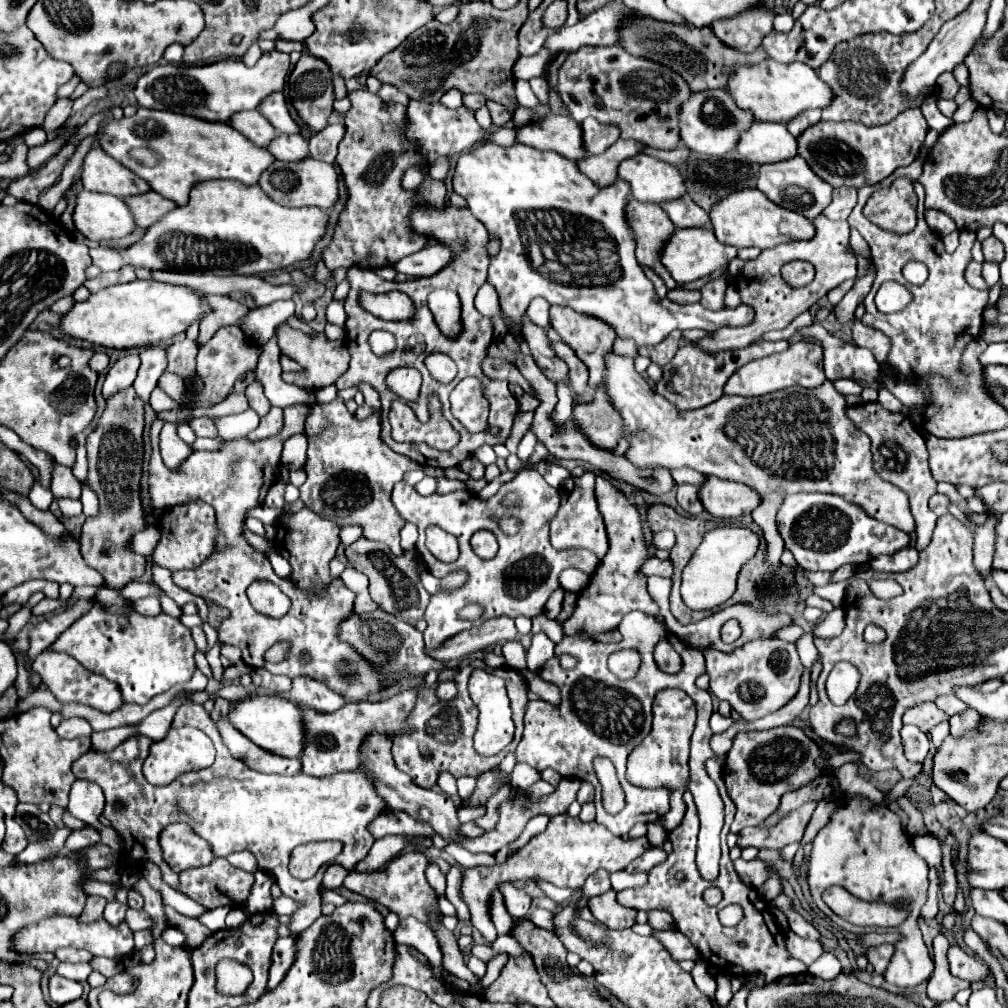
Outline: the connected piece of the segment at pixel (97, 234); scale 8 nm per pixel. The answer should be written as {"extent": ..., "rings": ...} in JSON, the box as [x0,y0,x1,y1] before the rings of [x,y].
{"extent":[72,190,134,240],"rings":[[[80,190],[72,220],[78,232],[90,240],[110,240],[134,230],[134,220],[124,200],[108,194]]]}

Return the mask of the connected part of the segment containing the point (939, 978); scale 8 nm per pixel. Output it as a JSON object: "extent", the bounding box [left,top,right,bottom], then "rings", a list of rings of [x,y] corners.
{"extent":[928,934,970,1004],"rings":[[[938,934],[934,938],[934,950],[932,950],[932,958],[934,958],[934,974],[928,980],[928,998],[934,1000],[936,1004],[940,1002],[948,1002],[956,996],[956,992],[960,992],[962,988],[968,988],[970,982],[968,980],[960,980],[956,976],[950,974],[948,970],[948,960],[946,960],[946,950],[948,950],[950,942],[944,934]]]}

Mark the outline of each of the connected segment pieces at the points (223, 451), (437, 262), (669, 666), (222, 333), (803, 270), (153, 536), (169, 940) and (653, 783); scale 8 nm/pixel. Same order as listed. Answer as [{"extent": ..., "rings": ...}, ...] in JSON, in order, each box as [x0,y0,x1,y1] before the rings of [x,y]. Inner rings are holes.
[{"extent":[148,404,380,698],"rings":[[[294,404],[283,409],[284,426],[280,434],[268,440],[250,442],[248,438],[238,438],[224,442],[220,450],[214,452],[192,452],[188,460],[184,460],[184,468],[180,472],[172,472],[164,466],[160,456],[154,452],[150,458],[150,478],[148,492],[152,498],[152,510],[170,508],[174,504],[184,504],[188,500],[204,500],[216,510],[216,542],[214,552],[206,558],[206,562],[192,570],[176,570],[172,572],[174,584],[178,588],[188,590],[194,596],[202,596],[204,600],[212,600],[218,608],[228,608],[230,618],[222,620],[216,628],[218,640],[238,646],[242,650],[242,660],[248,664],[248,654],[252,658],[252,666],[264,666],[272,674],[294,676],[312,676],[322,680],[328,688],[348,698],[360,698],[360,688],[356,684],[370,684],[368,692],[380,692],[380,678],[372,672],[372,666],[354,652],[350,644],[342,644],[338,640],[338,622],[352,614],[354,594],[344,588],[340,580],[334,580],[328,590],[318,594],[298,590],[288,578],[278,578],[268,562],[268,558],[252,548],[244,538],[244,520],[248,518],[248,510],[262,506],[270,482],[266,480],[268,468],[280,464],[282,444],[290,436],[304,432],[304,418],[308,414],[308,404]],[[256,580],[268,580],[278,584],[280,590],[291,600],[290,612],[284,618],[270,618],[256,612],[246,596],[246,588]],[[274,640],[290,640],[290,656],[282,664],[268,664],[264,660],[264,652],[274,644]],[[302,654],[308,654],[310,662],[302,664]]]},{"extent":[394,242,452,276],"rings":[[[432,242],[428,248],[412,256],[406,256],[398,264],[394,264],[394,270],[406,276],[432,276],[440,268],[444,268],[450,262],[450,258],[452,258],[452,252],[446,246]]]},{"extent":[654,640,682,674],"rings":[[[660,640],[660,644],[656,644],[656,648],[654,648],[654,660],[656,660],[658,668],[664,670],[664,672],[668,672],[668,674],[678,672],[680,664],[682,664],[678,652],[666,640]]]},{"extent":[157,326,262,409],"rings":[[[226,326],[226,328],[220,328],[212,336],[212,340],[208,344],[200,346],[200,350],[198,350],[196,374],[204,380],[204,390],[200,394],[187,392],[181,378],[167,371],[162,374],[157,386],[162,388],[181,407],[190,409],[199,407],[208,408],[208,406],[214,406],[214,404],[222,402],[224,398],[228,398],[232,394],[236,378],[244,376],[250,370],[256,370],[260,354],[262,354],[262,348],[256,346],[256,344],[252,344],[250,340],[246,340],[246,336],[236,326]]]},{"extent":[781,260,815,288],"rings":[[[793,260],[784,264],[781,269],[781,275],[784,280],[794,288],[802,287],[810,283],[815,276],[815,269],[813,265],[803,260]]]},{"extent":[128,528,160,556],"rings":[[[148,528],[148,530],[142,530],[138,534],[134,534],[128,542],[128,550],[130,552],[136,552],[136,554],[142,554],[142,556],[150,556],[156,542],[160,538],[160,532],[158,528]]]},{"extent":[162,926,186,946],"rings":[[[172,926],[164,928],[164,932],[162,932],[162,940],[164,940],[166,944],[170,944],[170,946],[184,946],[184,944],[186,944],[184,934],[182,934],[180,930],[172,928]]]},{"extent":[626,690,696,830],"rings":[[[662,690],[654,698],[654,722],[650,734],[636,746],[628,756],[626,780],[640,788],[668,788],[670,794],[670,812],[662,820],[666,830],[674,830],[684,818],[683,794],[688,790],[690,770],[688,770],[688,752],[690,752],[690,738],[694,730],[696,708],[692,698],[682,690]]]}]

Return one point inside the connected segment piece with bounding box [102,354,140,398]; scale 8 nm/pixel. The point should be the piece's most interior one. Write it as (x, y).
(121, 375)

